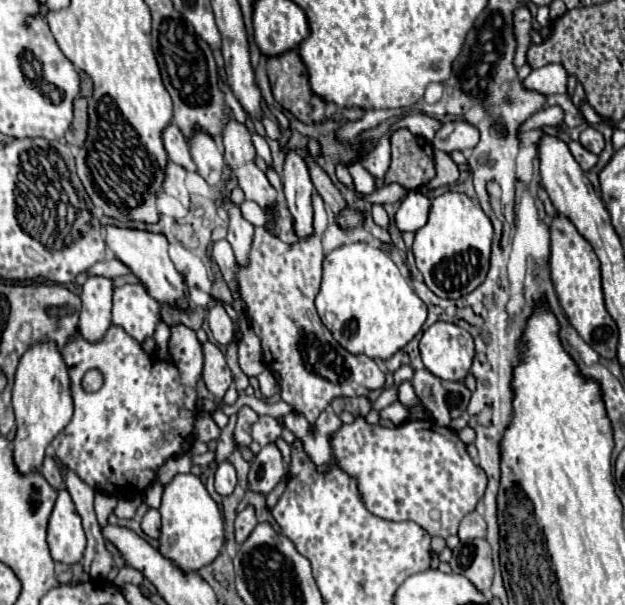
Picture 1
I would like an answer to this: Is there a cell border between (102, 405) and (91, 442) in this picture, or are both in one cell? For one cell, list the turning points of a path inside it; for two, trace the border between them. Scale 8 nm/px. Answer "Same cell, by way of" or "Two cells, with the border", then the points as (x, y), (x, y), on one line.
Same cell, by way of (99, 424)

